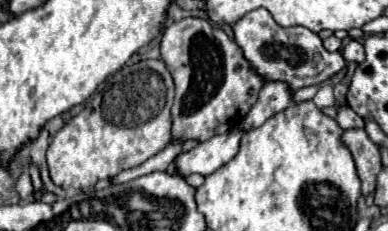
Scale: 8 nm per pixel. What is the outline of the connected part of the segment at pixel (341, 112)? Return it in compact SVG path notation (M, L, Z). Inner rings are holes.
M342 105L338 109L338 115L336 115L336 121L342 129L362 129L364 127L364 119L360 115L356 115L348 105Z

